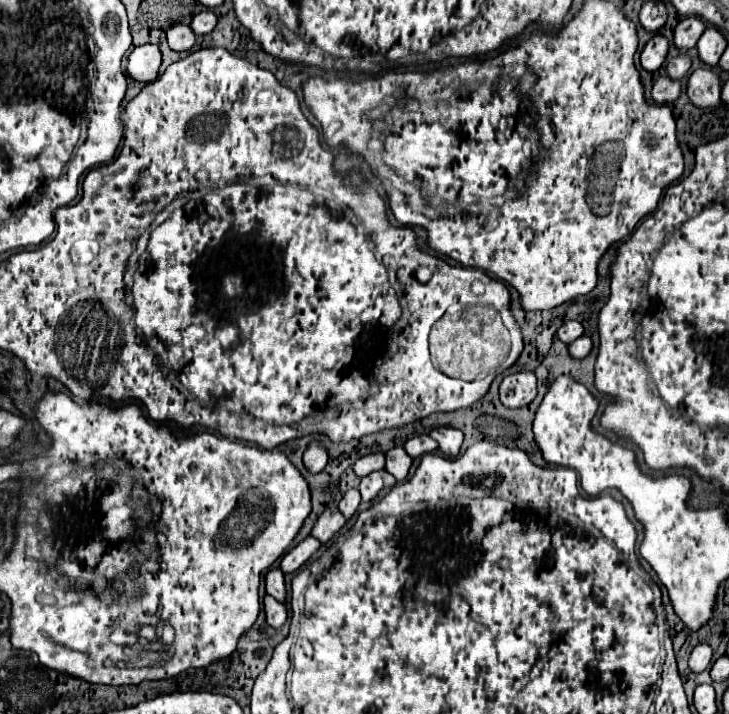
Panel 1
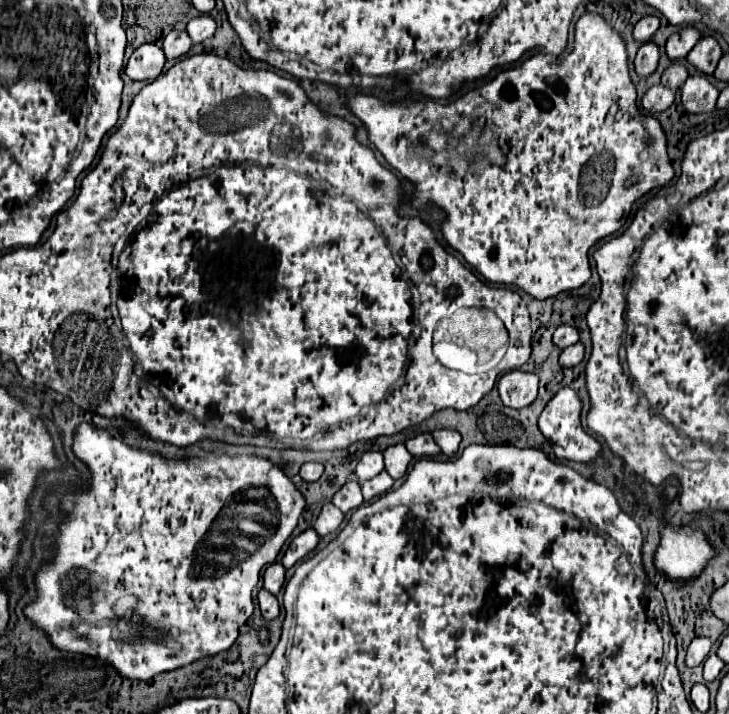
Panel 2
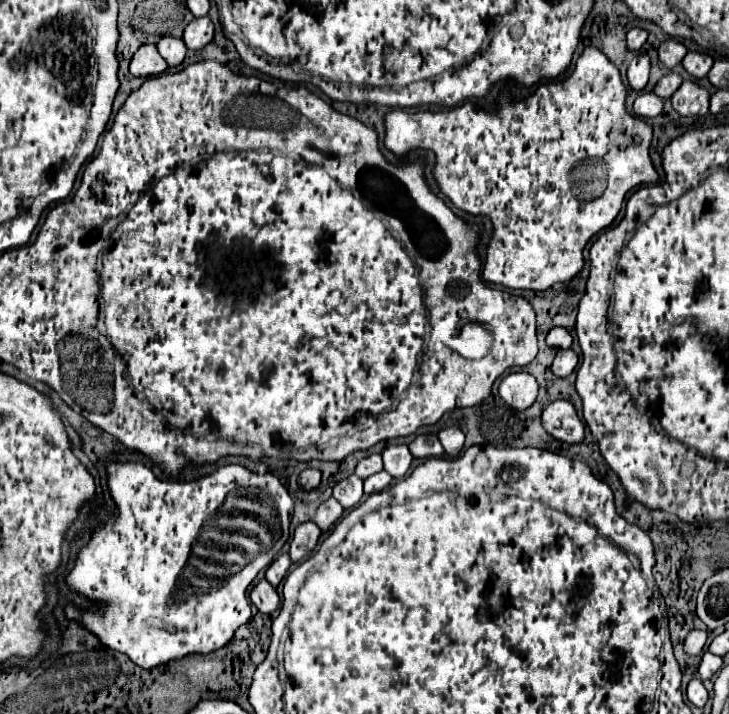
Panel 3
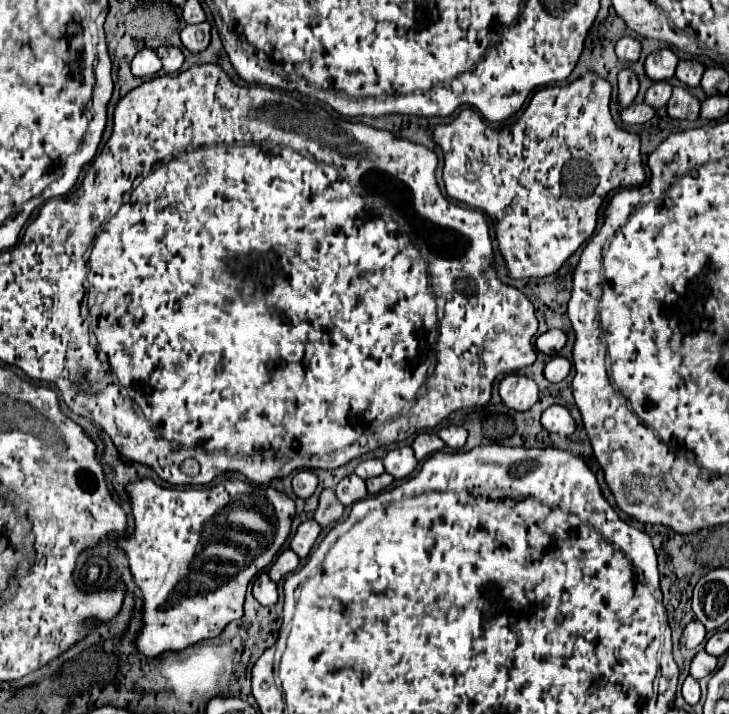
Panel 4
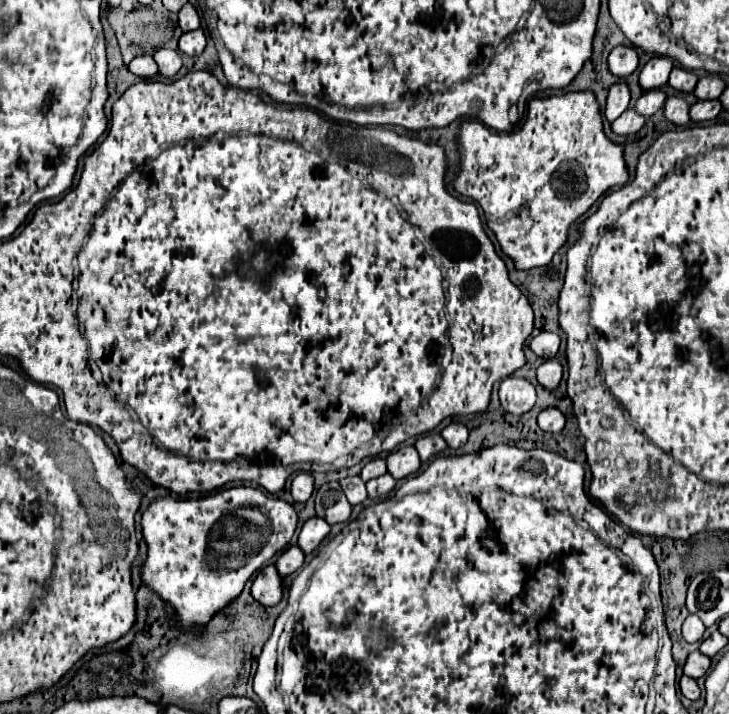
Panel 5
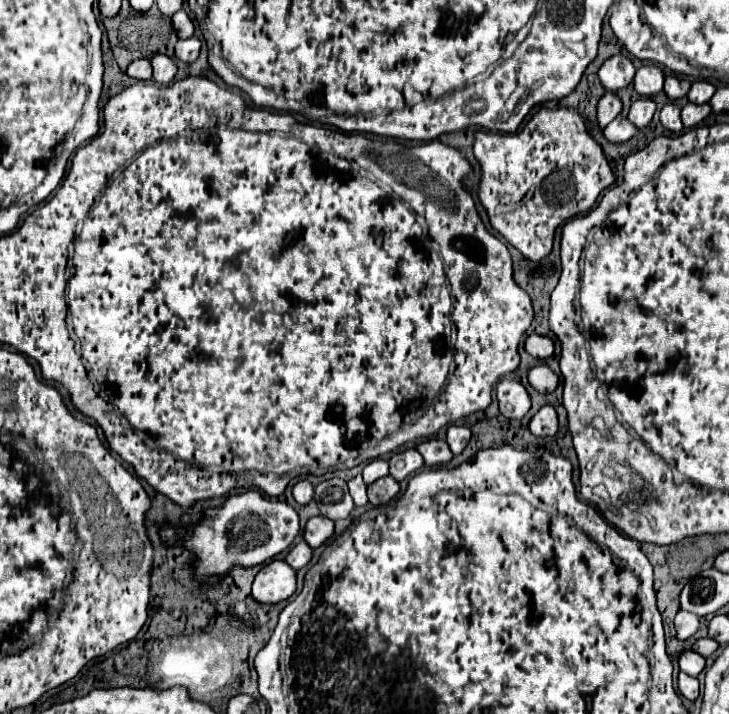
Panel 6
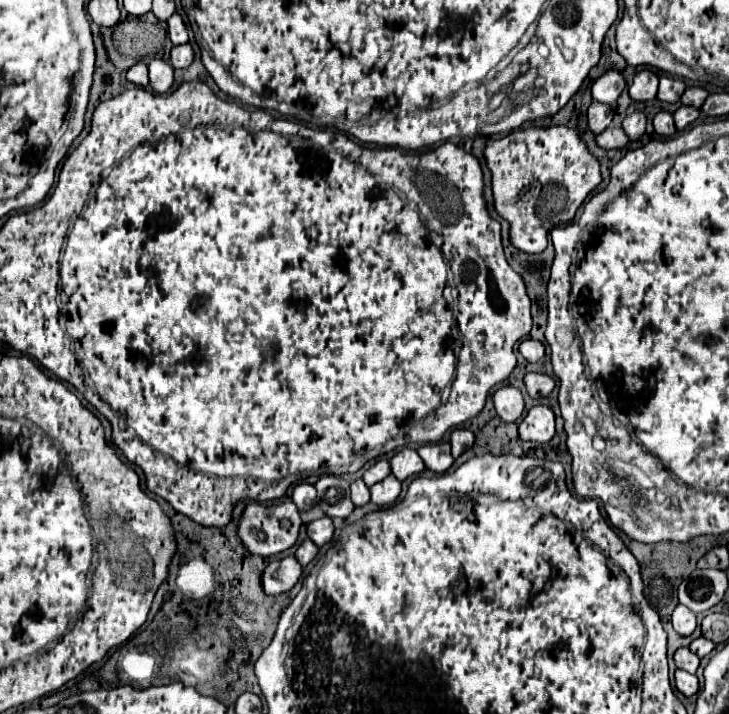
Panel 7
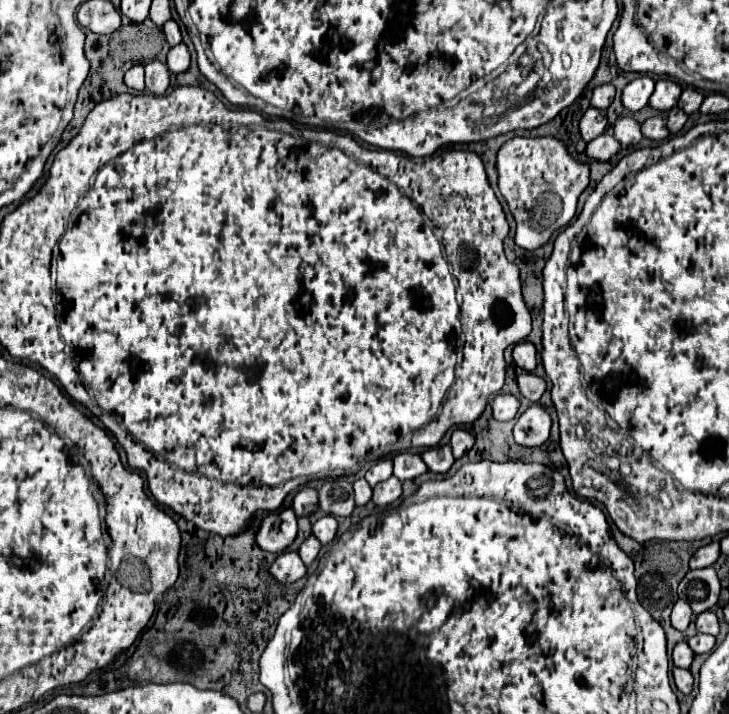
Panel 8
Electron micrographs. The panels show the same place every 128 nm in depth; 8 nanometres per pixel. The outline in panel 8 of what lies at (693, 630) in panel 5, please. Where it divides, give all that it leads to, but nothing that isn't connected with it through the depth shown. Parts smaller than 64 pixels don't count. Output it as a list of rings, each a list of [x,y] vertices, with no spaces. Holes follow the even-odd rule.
[[[678,600],[678,602],[674,604],[674,608],[672,608],[670,620],[672,620],[672,626],[674,626],[676,630],[686,630],[686,626],[688,626],[690,620],[692,620],[692,610],[690,610],[688,602]]]

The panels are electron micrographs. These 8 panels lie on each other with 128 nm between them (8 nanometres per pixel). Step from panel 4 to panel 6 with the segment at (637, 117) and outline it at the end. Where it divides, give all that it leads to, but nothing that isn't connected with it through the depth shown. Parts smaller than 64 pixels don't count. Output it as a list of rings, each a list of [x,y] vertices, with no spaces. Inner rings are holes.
[[[616,118],[616,120],[612,120],[604,130],[604,136],[606,136],[606,140],[608,142],[612,142],[612,144],[622,144],[622,142],[626,142],[626,140],[630,140],[634,134],[636,134],[636,128],[626,120],[626,118]]]

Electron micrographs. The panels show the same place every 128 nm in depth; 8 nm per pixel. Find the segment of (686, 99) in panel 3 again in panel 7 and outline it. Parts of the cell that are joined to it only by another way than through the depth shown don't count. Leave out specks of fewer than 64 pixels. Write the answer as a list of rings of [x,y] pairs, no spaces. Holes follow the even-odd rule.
[[[658,112],[654,116],[654,132],[658,136],[664,136],[664,138],[670,138],[676,134],[676,126],[674,126],[674,118],[670,112]]]

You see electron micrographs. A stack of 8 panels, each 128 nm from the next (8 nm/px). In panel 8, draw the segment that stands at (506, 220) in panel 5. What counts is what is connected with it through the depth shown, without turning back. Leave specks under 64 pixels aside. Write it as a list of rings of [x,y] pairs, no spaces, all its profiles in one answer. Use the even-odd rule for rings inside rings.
[[[512,138],[498,150],[498,188],[516,218],[514,242],[524,250],[544,246],[554,232],[574,218],[578,198],[586,186],[588,166],[574,160],[556,138]]]

